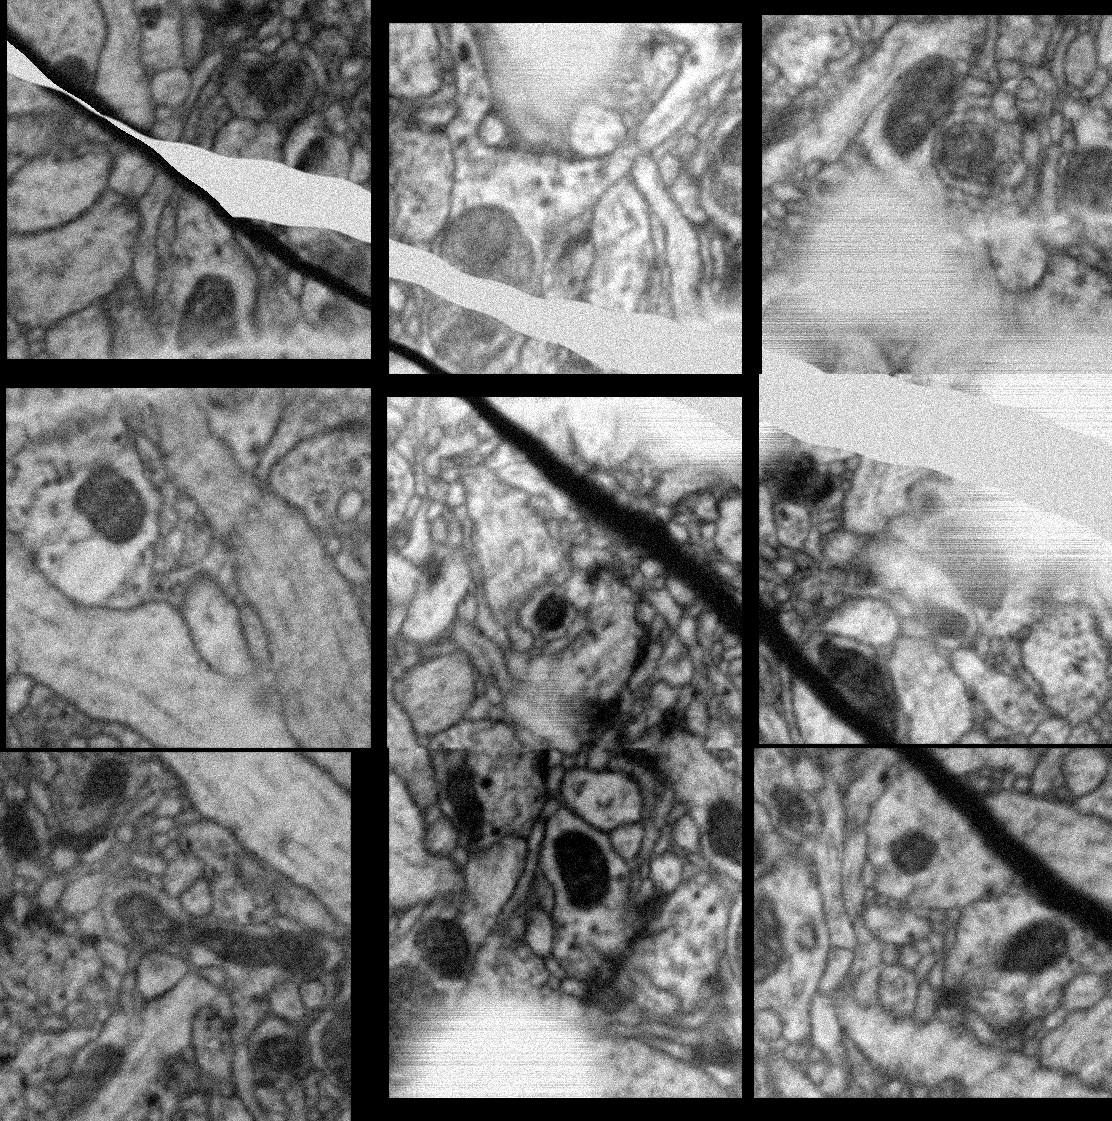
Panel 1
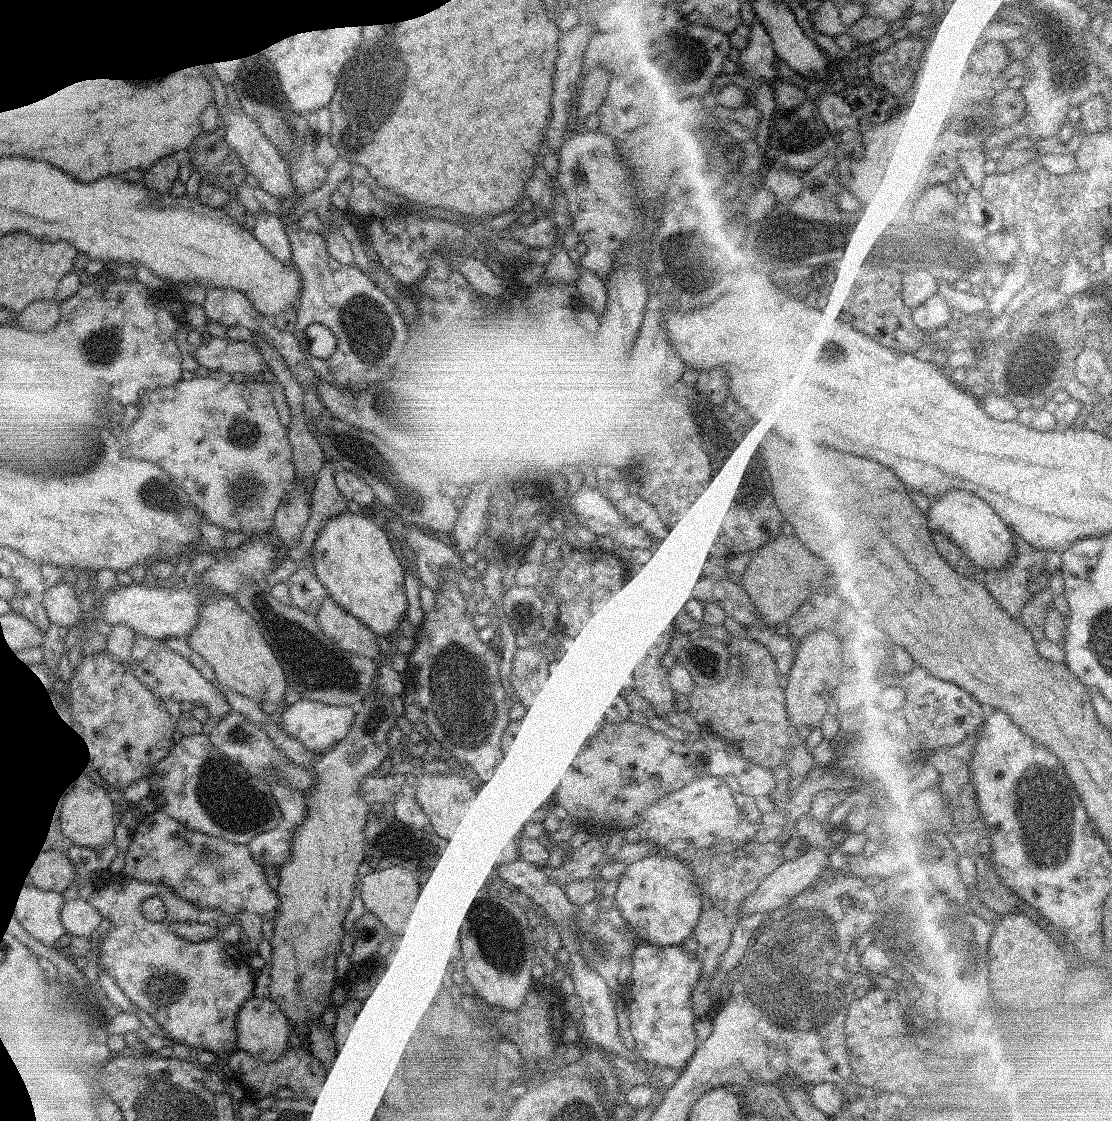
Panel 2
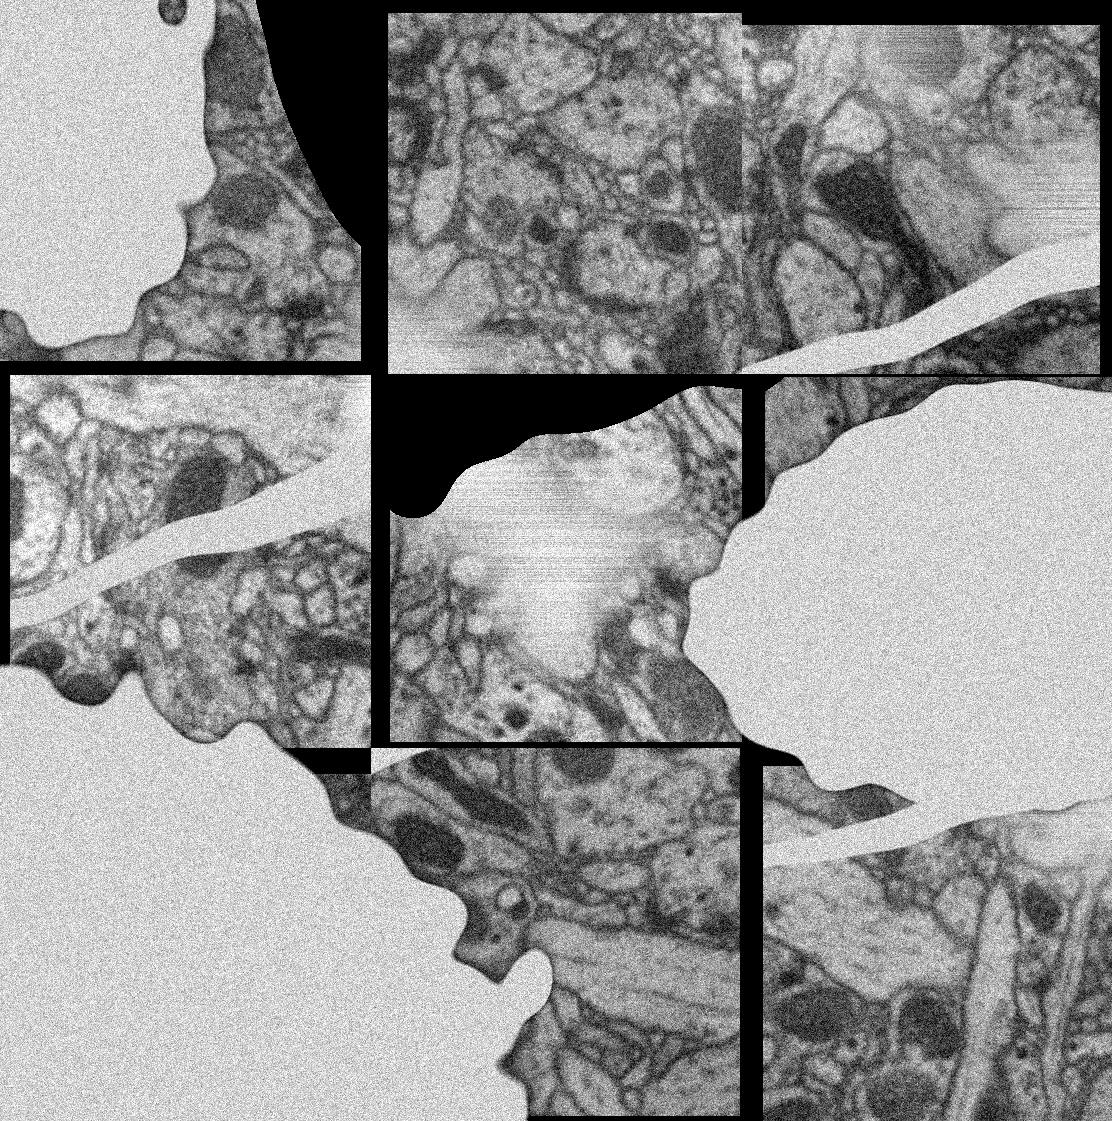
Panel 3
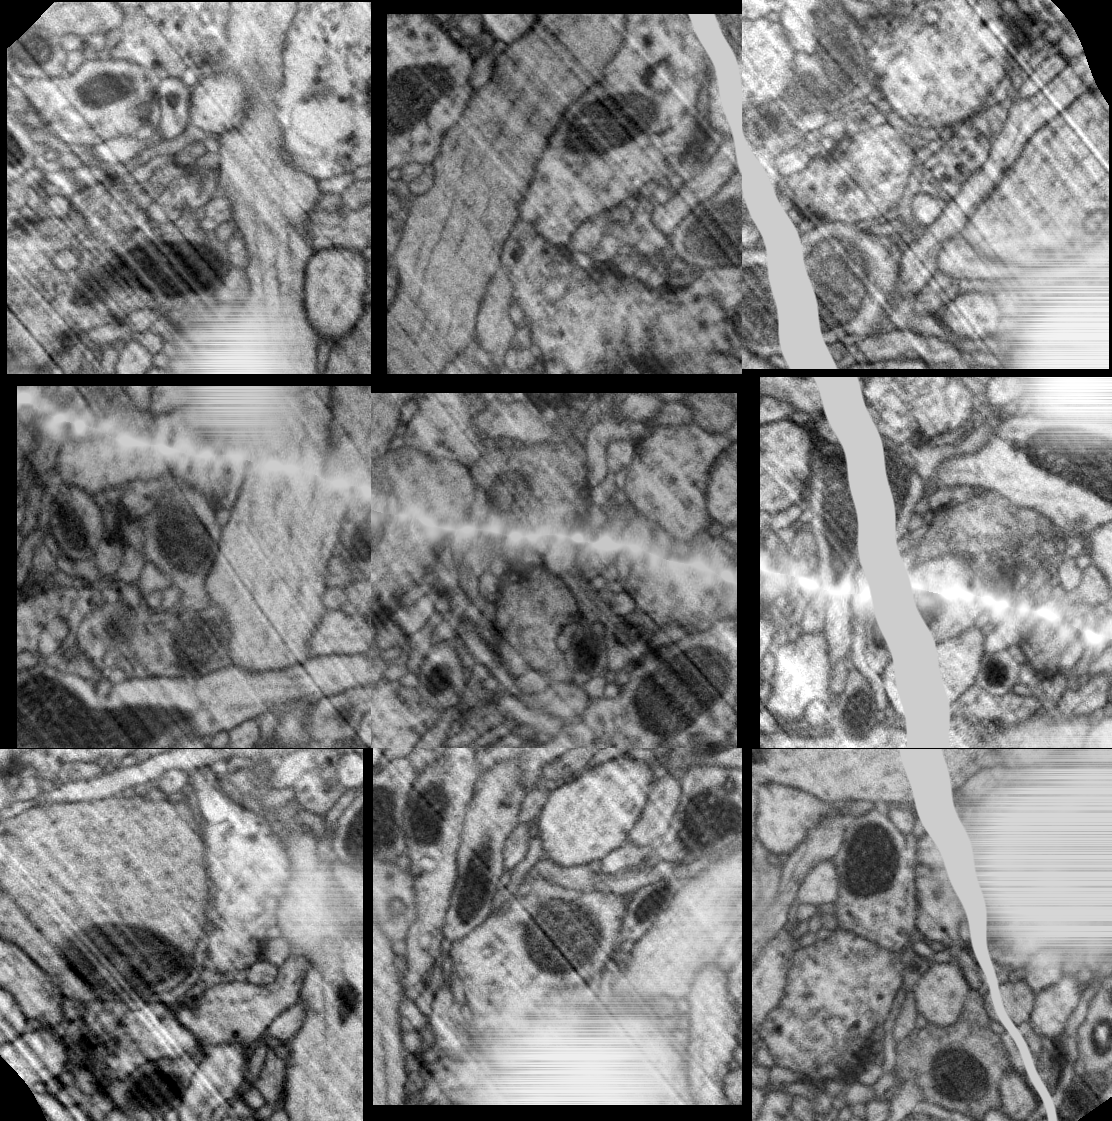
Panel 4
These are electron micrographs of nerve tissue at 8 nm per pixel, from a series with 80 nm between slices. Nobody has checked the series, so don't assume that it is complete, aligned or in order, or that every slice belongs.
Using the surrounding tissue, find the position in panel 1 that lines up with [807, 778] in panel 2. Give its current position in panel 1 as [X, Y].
[477, 469]

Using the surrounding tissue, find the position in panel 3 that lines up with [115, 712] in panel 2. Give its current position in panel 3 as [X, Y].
[1049, 124]

